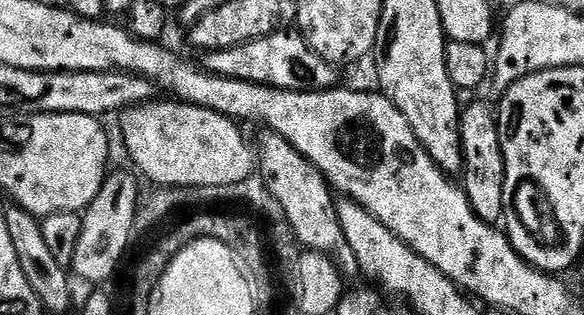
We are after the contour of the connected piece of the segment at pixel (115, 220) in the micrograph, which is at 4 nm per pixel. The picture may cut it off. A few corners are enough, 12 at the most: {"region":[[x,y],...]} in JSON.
{"region":[[109,172],[83,210],[71,272],[116,273],[136,233],[137,174]]}

